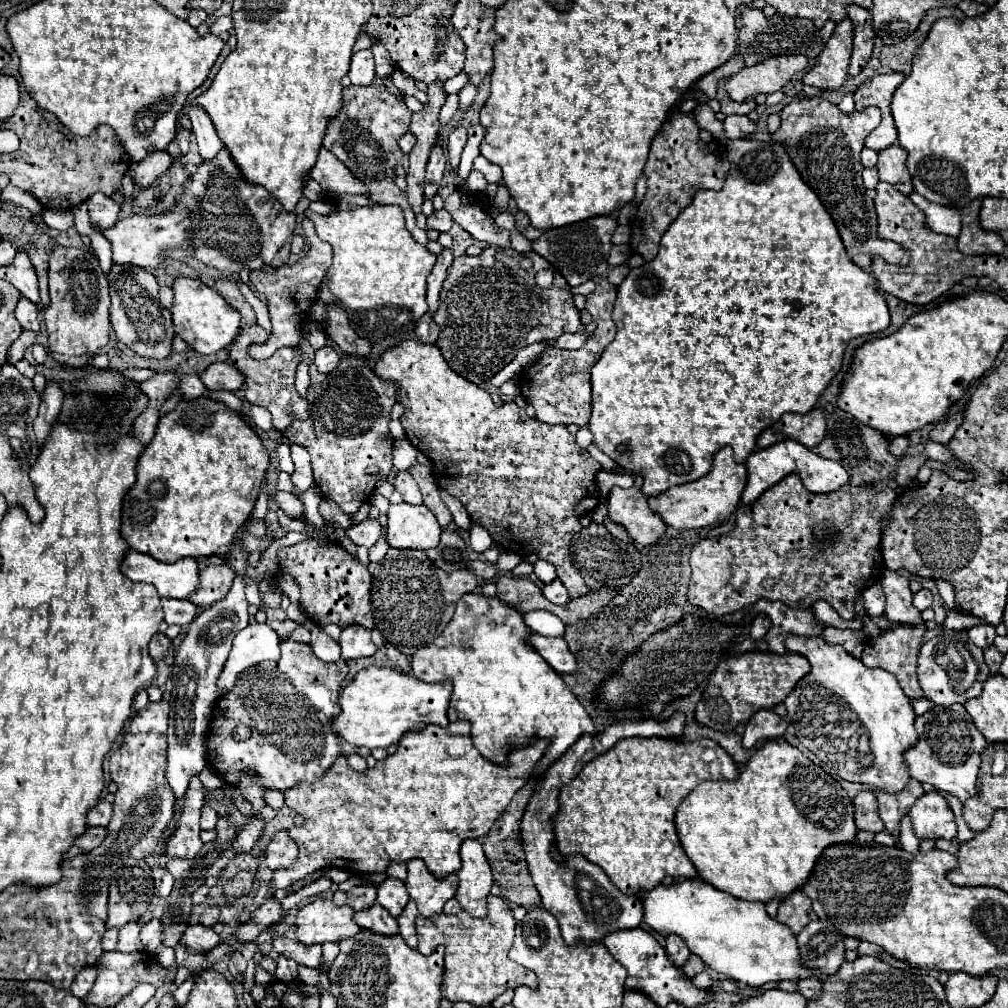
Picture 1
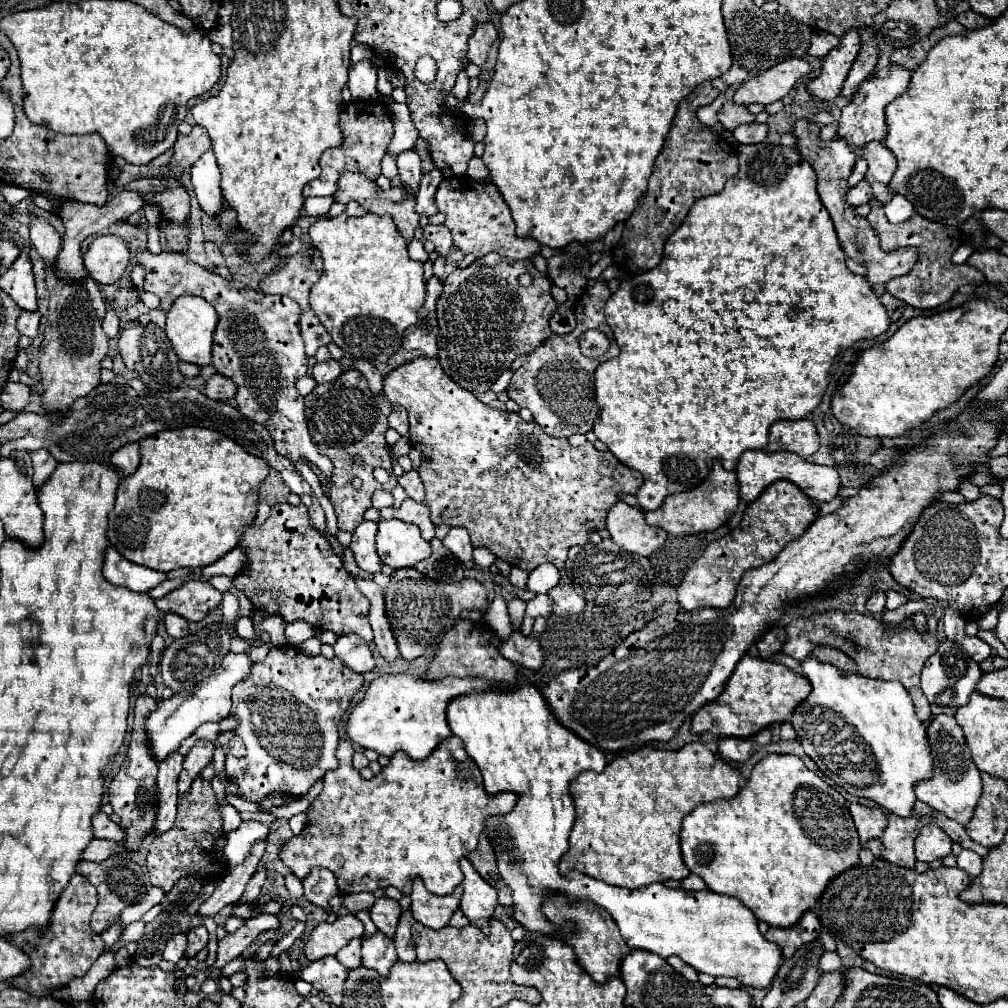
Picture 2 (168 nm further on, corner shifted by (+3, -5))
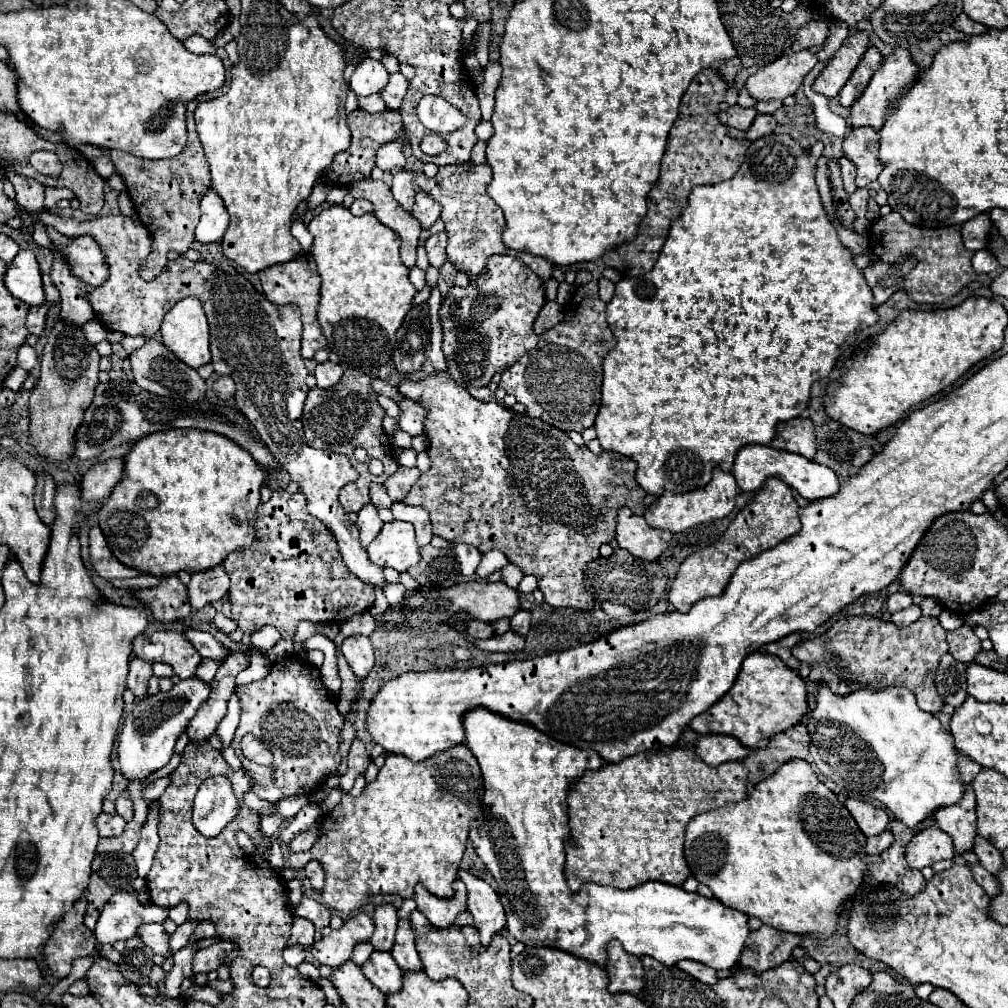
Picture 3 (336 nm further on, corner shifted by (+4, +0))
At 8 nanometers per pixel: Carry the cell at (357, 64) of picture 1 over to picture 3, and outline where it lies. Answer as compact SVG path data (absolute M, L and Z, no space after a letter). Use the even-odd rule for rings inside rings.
M364 58L360 62L350 78L350 88L356 92L356 96L370 96L374 92L380 92L388 82L388 72L382 66L380 60Z

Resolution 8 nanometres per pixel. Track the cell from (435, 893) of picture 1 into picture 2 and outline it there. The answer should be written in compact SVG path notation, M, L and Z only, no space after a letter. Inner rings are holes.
M415 879L411 893L411 913L413 919L423 923L429 929L443 929L451 915L459 909L459 899L463 895L463 887L459 885L451 895L439 897L425 889L425 885Z

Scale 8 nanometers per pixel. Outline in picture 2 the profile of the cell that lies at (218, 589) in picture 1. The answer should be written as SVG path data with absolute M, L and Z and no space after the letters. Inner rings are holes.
M185 581L175 591L157 599L155 605L163 613L177 613L189 623L199 623L211 609L217 609L223 595L209 583Z

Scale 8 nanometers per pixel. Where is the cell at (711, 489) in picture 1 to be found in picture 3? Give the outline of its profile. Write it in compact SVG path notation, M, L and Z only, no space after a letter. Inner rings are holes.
M716 468L712 480L704 488L698 488L698 490L686 492L686 494L674 494L674 492L662 494L652 506L646 508L644 520L652 528L662 528L662 530L670 530L670 532L684 532L686 528L692 528L696 524L726 518L734 510L736 496L738 496L738 486L736 486L734 476Z

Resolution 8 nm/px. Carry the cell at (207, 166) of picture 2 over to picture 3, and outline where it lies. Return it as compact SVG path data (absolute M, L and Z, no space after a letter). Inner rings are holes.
M208 186L206 194L200 198L200 222L196 228L198 242L218 242L228 228L228 214L222 198Z

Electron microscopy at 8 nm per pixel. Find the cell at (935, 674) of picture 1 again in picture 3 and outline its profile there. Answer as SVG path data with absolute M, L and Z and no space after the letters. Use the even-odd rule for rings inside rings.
M942 654L936 678L934 678L938 696L944 704L960 706L966 700L966 664L958 662L952 654Z

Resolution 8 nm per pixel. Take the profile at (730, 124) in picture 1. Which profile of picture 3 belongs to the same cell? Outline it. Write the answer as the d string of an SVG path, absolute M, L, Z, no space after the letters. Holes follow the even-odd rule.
M758 114L750 126L750 130L746 130L746 138L748 140L758 140L770 132L774 132L774 126L776 126L776 120L774 116L768 116L768 114Z

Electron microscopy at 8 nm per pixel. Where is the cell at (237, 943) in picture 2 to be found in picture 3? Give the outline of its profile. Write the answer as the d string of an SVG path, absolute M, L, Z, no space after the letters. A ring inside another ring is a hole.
M222 940L222 942L216 942L216 944L204 948L204 950L198 950L198 954L194 956L194 962L192 962L194 974L216 970L234 948L236 948L236 944L232 940Z

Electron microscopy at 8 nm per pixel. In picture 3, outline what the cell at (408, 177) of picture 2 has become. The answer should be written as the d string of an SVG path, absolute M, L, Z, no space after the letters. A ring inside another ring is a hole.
M402 168L394 174L394 180L392 180L392 194L394 198L398 200L398 204L410 212L412 210L412 204L414 204L414 194L416 194L416 188L414 188L414 172L408 170L408 168Z

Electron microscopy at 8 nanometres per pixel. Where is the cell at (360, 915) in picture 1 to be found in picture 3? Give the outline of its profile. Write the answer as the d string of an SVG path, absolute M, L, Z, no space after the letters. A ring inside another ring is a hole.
M374 950L368 962L362 964L362 972L384 994L392 994L394 990L402 988L402 970L394 966L394 958L390 958L390 952Z

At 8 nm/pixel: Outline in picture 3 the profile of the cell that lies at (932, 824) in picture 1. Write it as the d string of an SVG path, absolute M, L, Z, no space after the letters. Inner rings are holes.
M938 826L920 830L906 846L906 860L918 870L940 860L950 860L952 856L954 844L950 842L950 836L946 832L938 830Z

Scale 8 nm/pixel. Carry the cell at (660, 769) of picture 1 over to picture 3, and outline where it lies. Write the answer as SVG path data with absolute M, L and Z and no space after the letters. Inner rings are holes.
M670 748L670 750L646 750L628 756L614 764L604 764L598 770L586 770L576 778L568 790L568 814L570 814L570 838L566 846L564 876L568 886L576 892L584 882L610 884L620 890L634 888L638 884L658 880L674 886L690 876L684 860L684 830L690 818L700 812L714 810L718 806L740 802L746 798L748 770L742 762L724 762L720 766L706 766L694 748Z

